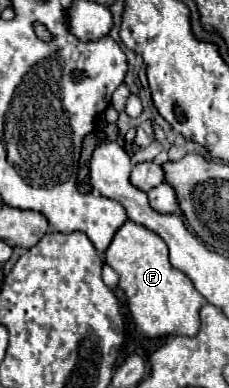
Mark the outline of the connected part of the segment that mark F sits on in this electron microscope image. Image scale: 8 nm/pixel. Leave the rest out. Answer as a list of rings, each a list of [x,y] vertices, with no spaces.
[[[128,219],[110,241],[104,253],[104,263],[120,275],[120,289],[126,293],[132,321],[140,333],[146,337],[160,337],[166,333],[192,337],[198,333],[198,309],[206,301],[192,281],[170,265],[168,247],[160,235]]]

